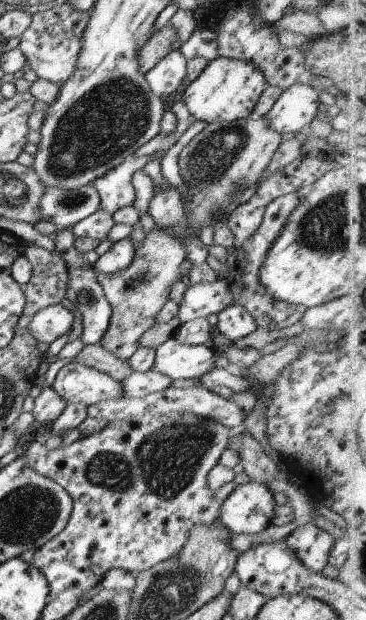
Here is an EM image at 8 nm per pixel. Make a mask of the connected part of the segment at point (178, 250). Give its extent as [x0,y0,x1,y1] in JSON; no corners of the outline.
[93,226,185,360]

